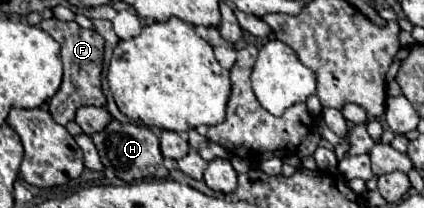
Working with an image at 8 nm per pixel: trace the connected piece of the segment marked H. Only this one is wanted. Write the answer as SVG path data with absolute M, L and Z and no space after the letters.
M111 120L105 126L105 130L95 132L91 138L99 150L103 166L111 168L115 172L115 176L125 180L125 182L135 182L135 180L145 180L145 178L167 178L169 176L167 168L163 166L159 138L147 126L121 124L119 120Z

